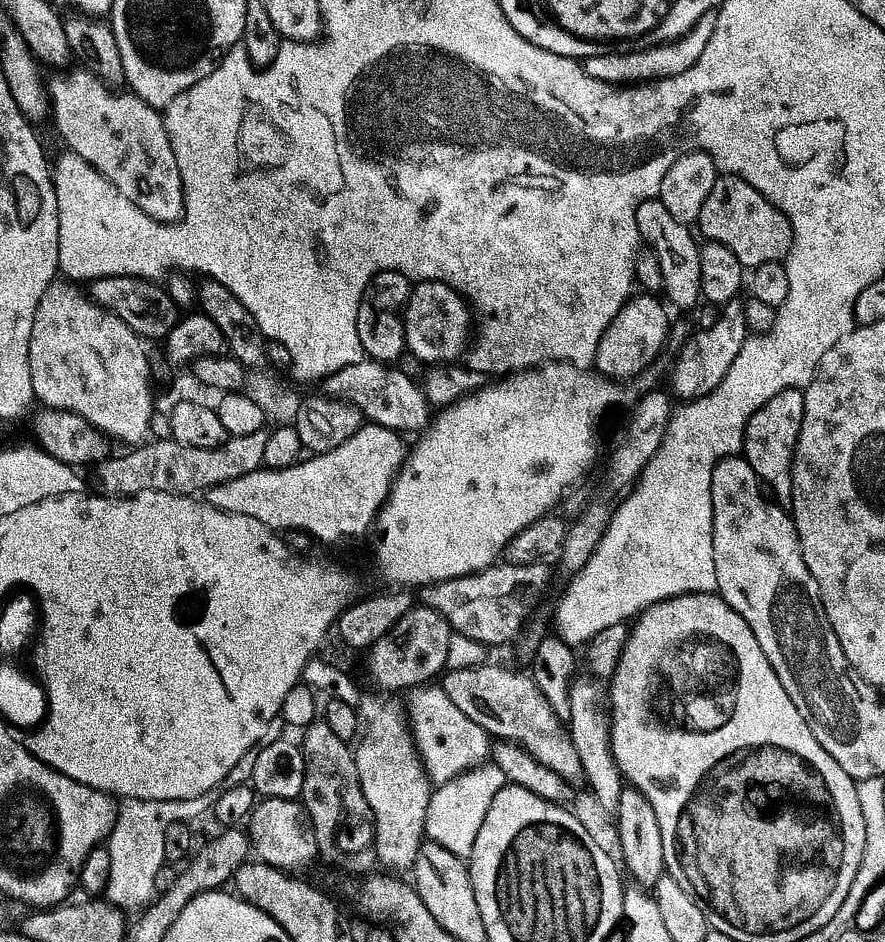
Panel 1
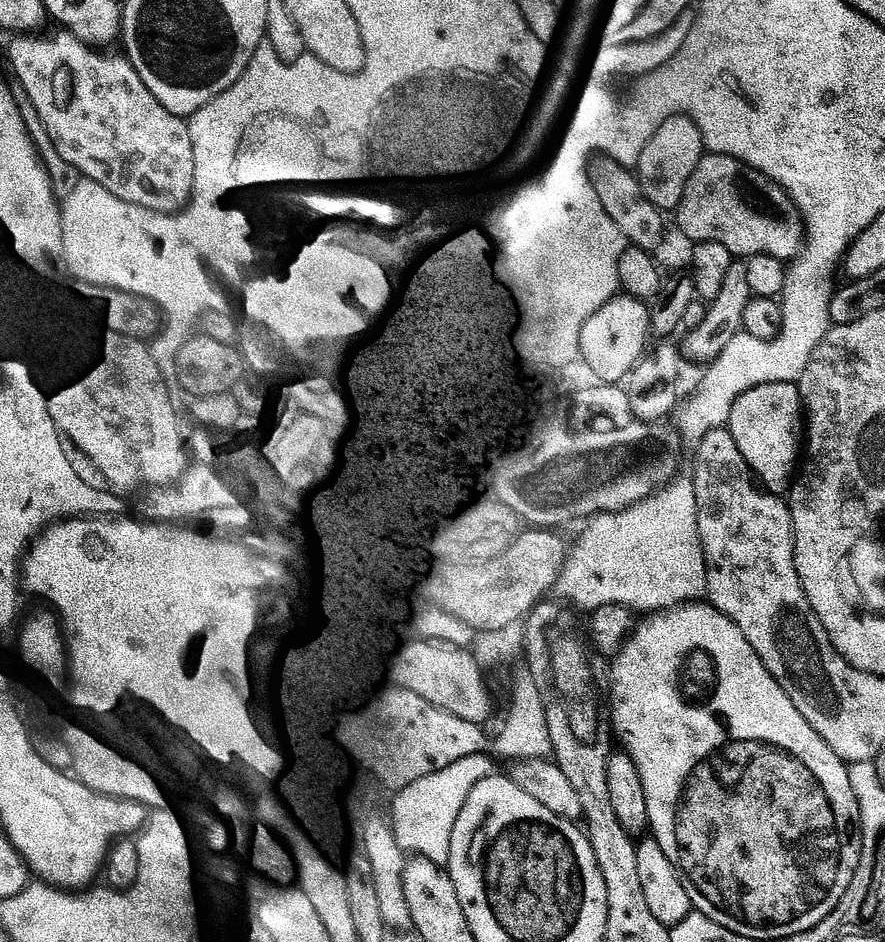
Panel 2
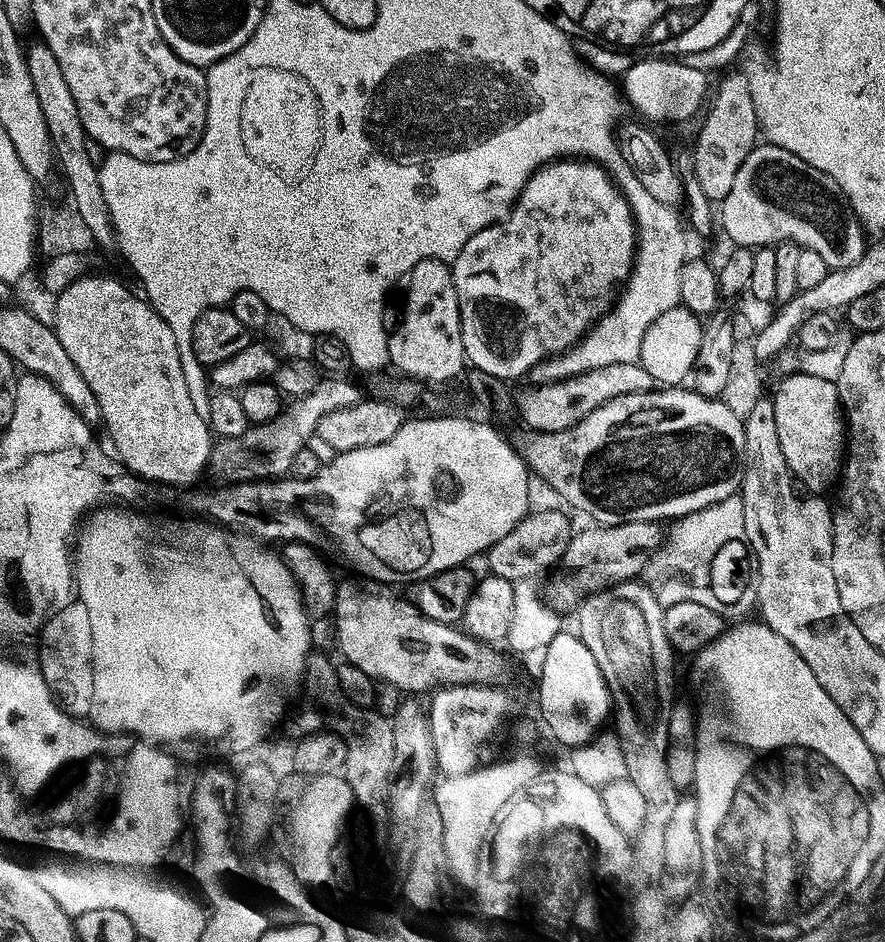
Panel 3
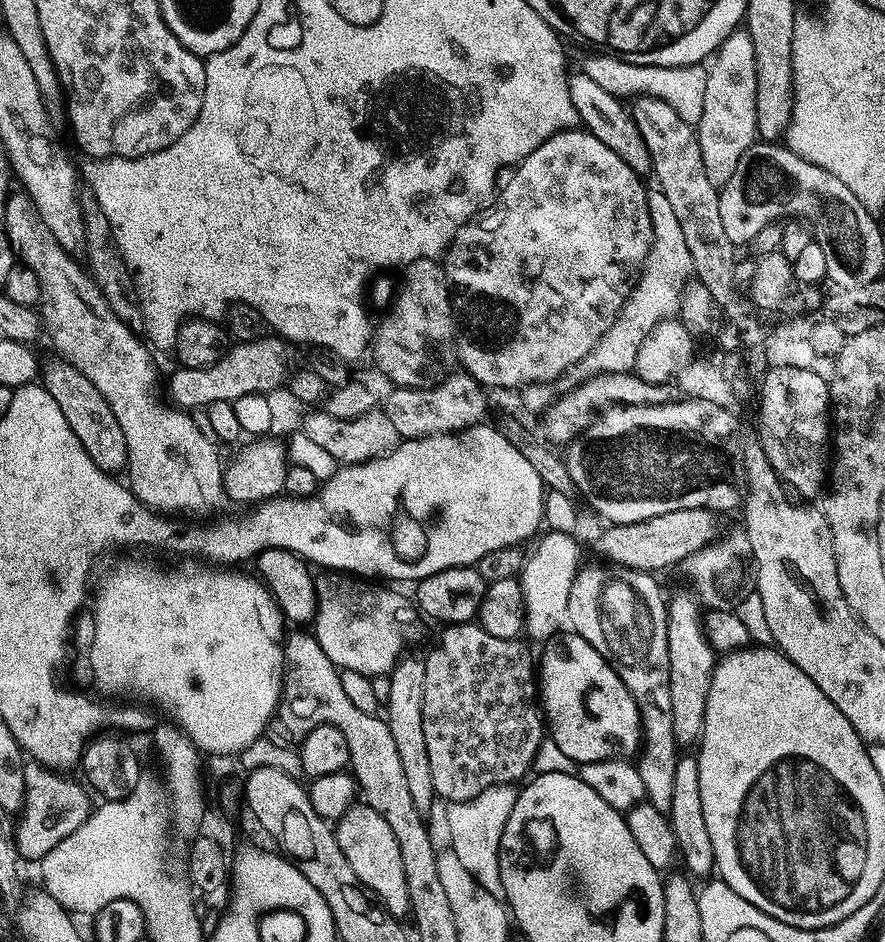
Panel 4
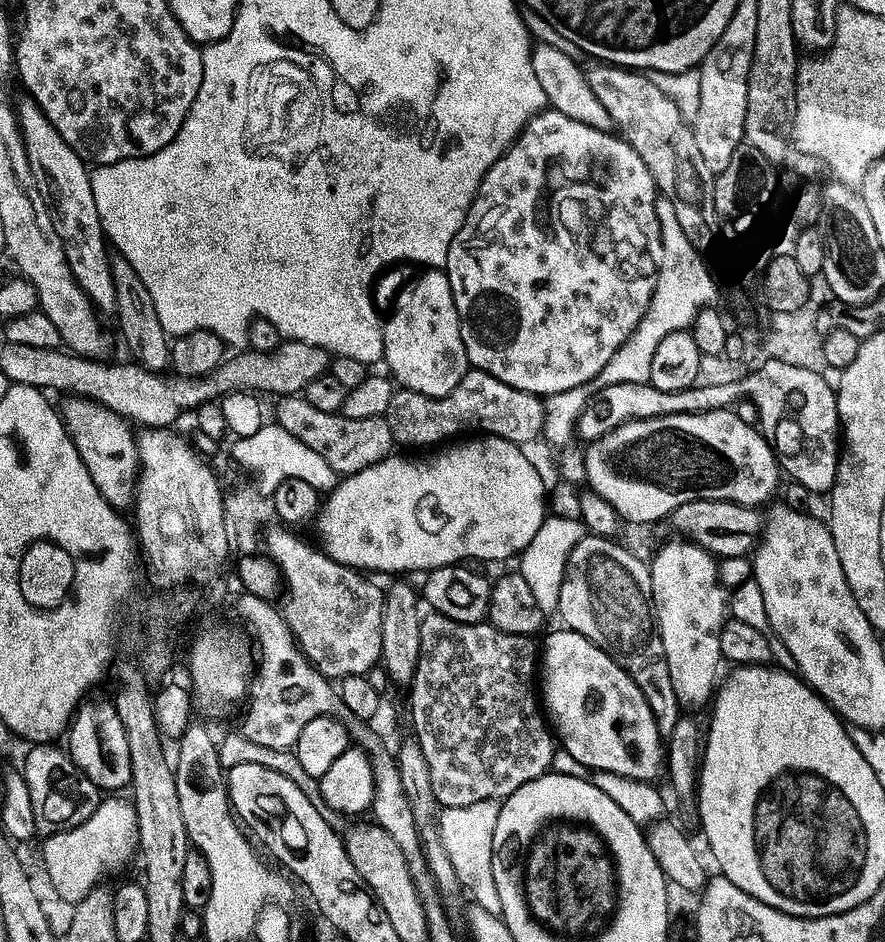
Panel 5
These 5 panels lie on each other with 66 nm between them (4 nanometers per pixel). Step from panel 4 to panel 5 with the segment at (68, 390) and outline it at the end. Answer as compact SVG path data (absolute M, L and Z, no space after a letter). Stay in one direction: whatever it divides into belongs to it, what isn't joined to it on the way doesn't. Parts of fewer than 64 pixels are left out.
M69 395L65 400L68 401L59 405L58 411L86 470L90 470L90 478L94 478L94 484L112 508L131 509L138 497L142 469L138 436L133 425L123 416L84 396Z

